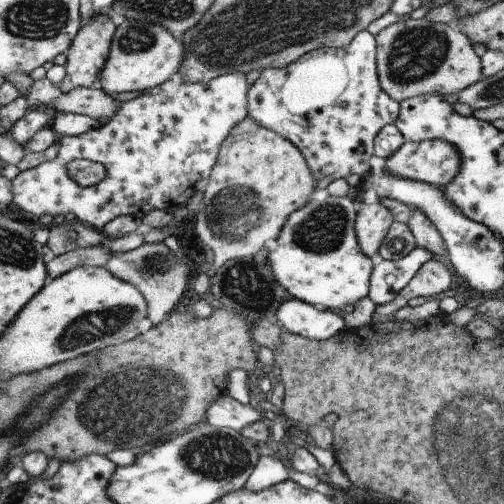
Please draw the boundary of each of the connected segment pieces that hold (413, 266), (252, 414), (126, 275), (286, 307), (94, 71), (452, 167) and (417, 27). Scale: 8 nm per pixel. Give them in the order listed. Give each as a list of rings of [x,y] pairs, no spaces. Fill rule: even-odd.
[[[415,247],[403,258],[390,261],[377,259],[373,263],[369,292],[366,294],[370,301],[376,305],[387,304],[393,300],[419,267],[431,259],[430,250]]]
[[[227,392],[219,396],[210,406],[205,420],[218,428],[232,428],[238,431],[241,431],[245,425],[254,426],[255,422],[263,421],[257,409],[239,402]]]
[[[162,242],[159,244],[143,244],[139,248],[126,252],[120,255],[115,255],[109,259],[105,268],[111,271],[111,274],[118,276],[120,279],[133,283],[147,302],[147,318],[151,322],[152,326],[160,325],[165,319],[167,319],[171,313],[180,304],[184,304],[188,298],[190,292],[190,286],[187,285],[189,280],[189,261],[187,258],[181,256],[181,252],[173,254],[165,244]]]
[[[295,297],[278,308],[276,318],[285,331],[314,341],[325,340],[345,328],[340,312],[321,309]]]
[[[110,14],[95,17],[83,24],[81,32],[74,44],[70,46],[66,54],[66,76],[60,84],[61,91],[70,91],[75,87],[98,87],[100,84],[101,71],[105,69],[109,61],[110,52],[114,44],[118,26],[111,20]]]
[[[444,140],[404,141],[390,157],[384,160],[382,170],[393,176],[441,188],[453,178],[457,172],[458,164],[457,151],[452,147],[452,144]]]
[[[425,17],[398,20],[374,35],[376,44],[375,64],[381,90],[398,103],[411,97],[436,94],[445,96],[462,91],[476,83],[482,76],[480,58],[473,52],[472,42],[455,28],[453,23],[431,23]]]

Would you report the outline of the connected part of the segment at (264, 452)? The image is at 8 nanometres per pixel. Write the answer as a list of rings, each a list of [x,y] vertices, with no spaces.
[[[261,444],[260,449],[261,456],[259,456],[258,465],[245,486],[245,488],[253,492],[265,490],[289,478],[285,464],[281,460],[271,457],[270,449],[267,448],[267,445]]]

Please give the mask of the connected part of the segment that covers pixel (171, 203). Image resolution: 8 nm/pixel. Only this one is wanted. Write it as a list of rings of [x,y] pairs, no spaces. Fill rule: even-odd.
[[[243,73],[226,74],[207,82],[198,83],[186,83],[185,81],[177,78],[165,81],[162,85],[156,86],[153,89],[145,89],[138,97],[125,101],[104,125],[92,128],[80,135],[67,135],[61,137],[58,142],[59,150],[55,161],[47,161],[40,164],[38,167],[19,172],[19,174],[12,180],[14,192],[13,202],[22,210],[31,213],[32,217],[43,216],[43,214],[61,216],[61,214],[65,215],[73,212],[73,214],[76,215],[76,220],[84,222],[86,225],[91,225],[100,231],[104,230],[105,225],[108,222],[111,222],[123,215],[142,217],[155,209],[165,209],[173,212],[183,209],[191,202],[193,194],[197,194],[197,192],[204,193],[206,188],[210,185],[210,178],[214,172],[214,166],[217,164],[223,143],[227,140],[227,137],[230,136],[231,132],[239,122],[249,116],[249,94],[249,84],[247,84],[247,78],[245,78],[245,74]],[[77,158],[85,158],[87,160],[100,162],[106,170],[106,177],[100,180],[96,185],[91,185],[90,187],[79,186],[73,178],[69,178],[69,174],[67,174],[67,170],[65,170],[67,162],[77,160]]]

